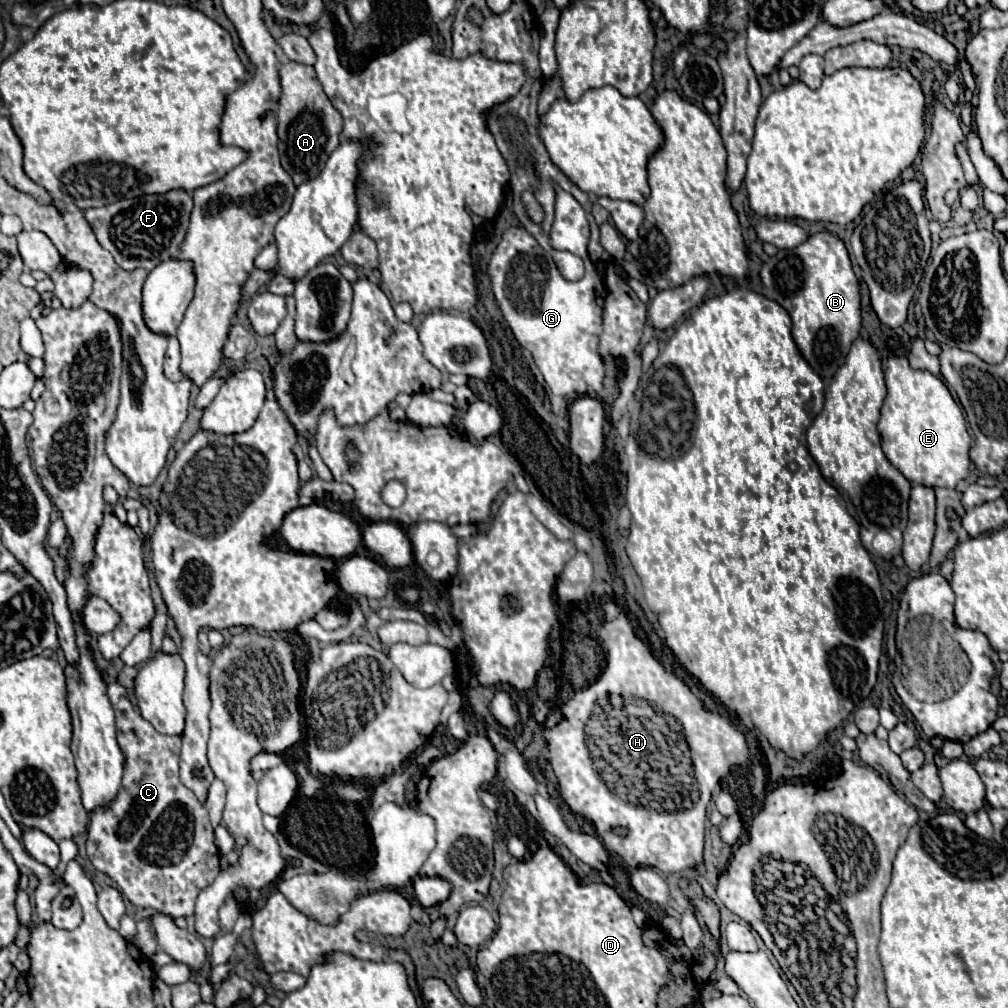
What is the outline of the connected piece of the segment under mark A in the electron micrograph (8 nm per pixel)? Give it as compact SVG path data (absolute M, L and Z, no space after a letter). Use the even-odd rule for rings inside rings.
M287 62L281 66L279 76L281 76L281 92L283 92L283 96L279 98L279 108L277 108L277 134L279 134L281 164L291 174L295 184L303 184L303 182L315 178L323 170L329 154L339 146L339 134L343 130L343 116L331 104L331 100L325 96L323 86L319 84L319 80L315 76L313 66L299 64L299 62Z

